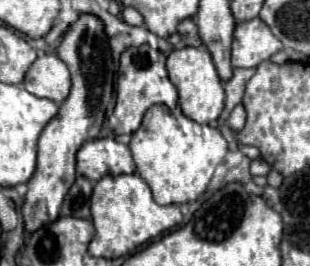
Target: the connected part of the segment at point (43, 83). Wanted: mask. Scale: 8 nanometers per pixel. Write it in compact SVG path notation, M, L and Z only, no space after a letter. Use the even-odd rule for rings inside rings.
M54 53L40 55L24 77L24 89L36 97L62 103L70 93L70 71Z

